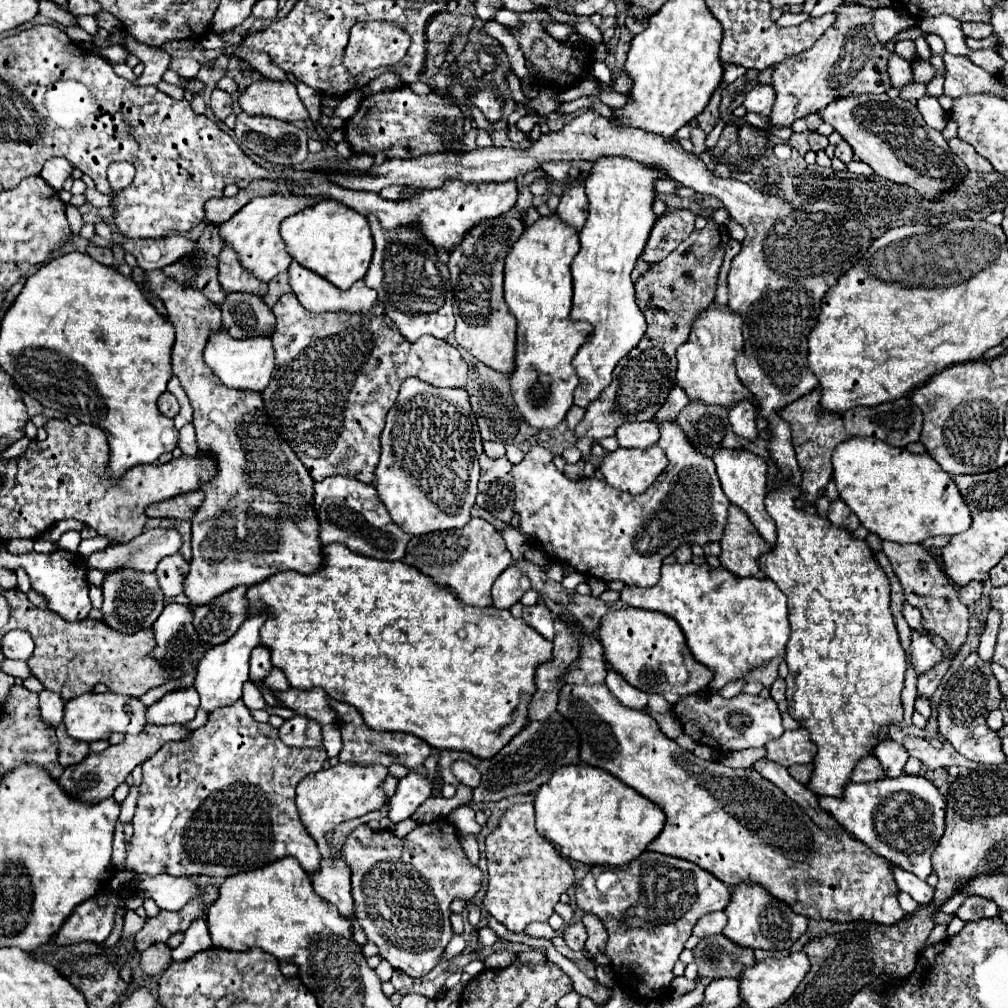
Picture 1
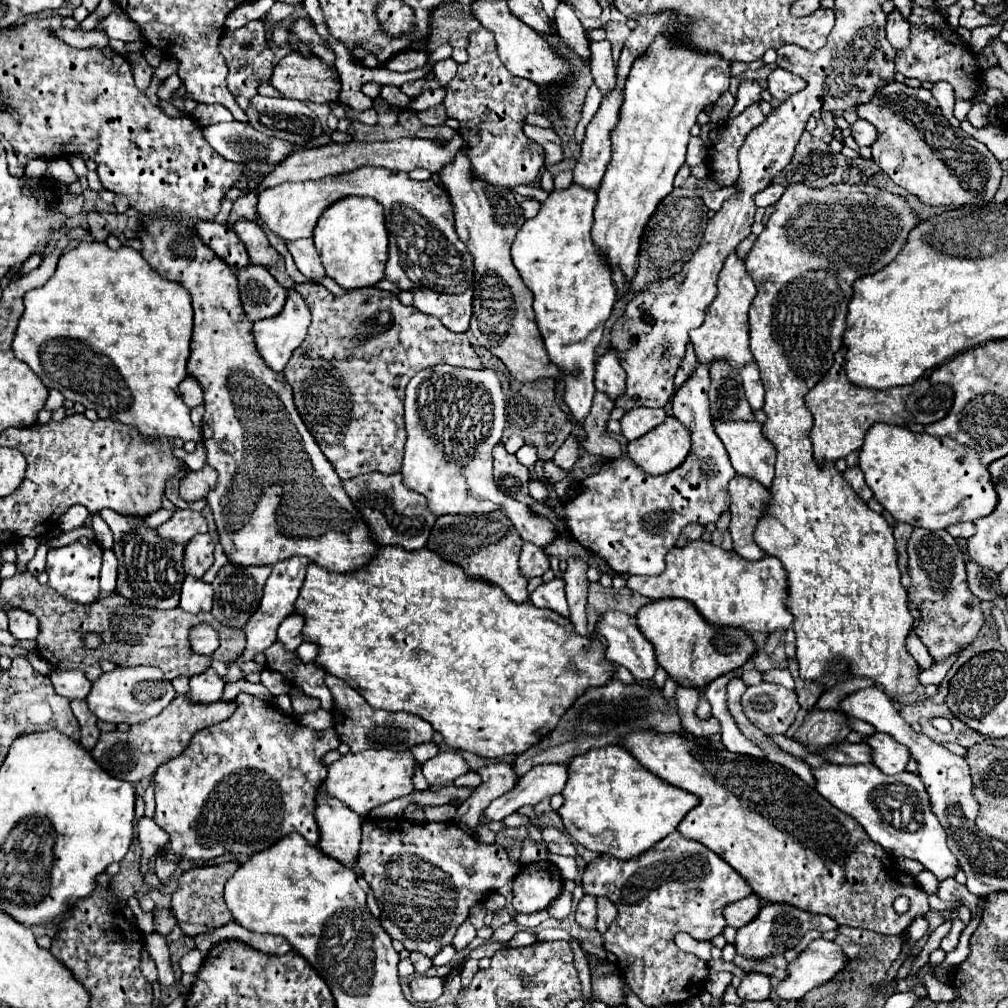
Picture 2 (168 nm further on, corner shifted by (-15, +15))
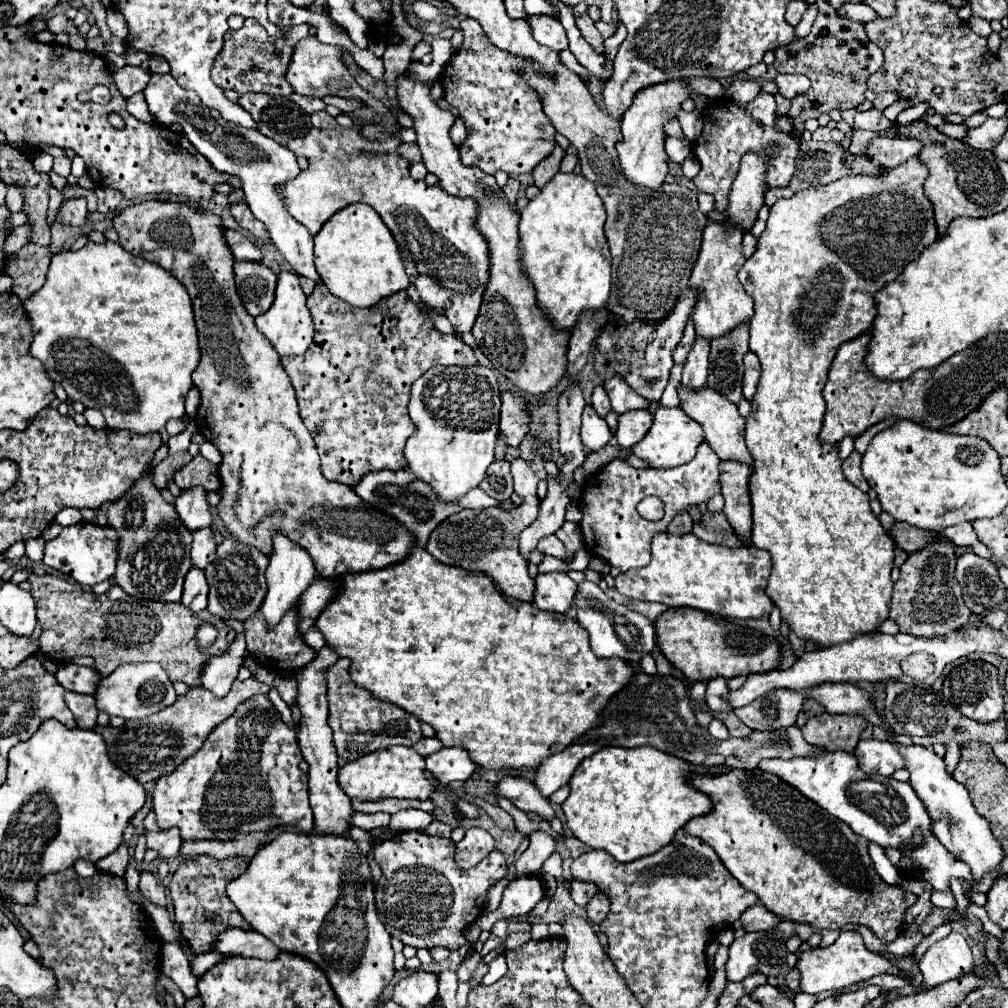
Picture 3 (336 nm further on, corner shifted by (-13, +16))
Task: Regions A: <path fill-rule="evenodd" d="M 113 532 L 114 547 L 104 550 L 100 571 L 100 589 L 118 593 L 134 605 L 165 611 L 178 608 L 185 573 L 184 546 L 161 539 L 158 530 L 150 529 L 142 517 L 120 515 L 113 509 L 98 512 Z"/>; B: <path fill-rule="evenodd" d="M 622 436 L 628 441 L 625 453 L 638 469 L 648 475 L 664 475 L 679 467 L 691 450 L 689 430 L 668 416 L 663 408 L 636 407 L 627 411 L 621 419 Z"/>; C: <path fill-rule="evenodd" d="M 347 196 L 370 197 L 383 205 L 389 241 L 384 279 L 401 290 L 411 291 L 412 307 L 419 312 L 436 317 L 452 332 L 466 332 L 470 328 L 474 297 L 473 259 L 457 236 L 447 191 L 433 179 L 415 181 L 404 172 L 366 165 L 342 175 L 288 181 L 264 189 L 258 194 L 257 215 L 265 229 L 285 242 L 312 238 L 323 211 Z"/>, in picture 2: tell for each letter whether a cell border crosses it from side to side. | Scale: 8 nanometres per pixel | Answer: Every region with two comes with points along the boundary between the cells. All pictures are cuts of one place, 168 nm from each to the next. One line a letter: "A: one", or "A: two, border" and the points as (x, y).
A: two, border (112, 550), (117, 559), (114, 592)
B: two, border (668, 416), (657, 426), (628, 442)
C: one

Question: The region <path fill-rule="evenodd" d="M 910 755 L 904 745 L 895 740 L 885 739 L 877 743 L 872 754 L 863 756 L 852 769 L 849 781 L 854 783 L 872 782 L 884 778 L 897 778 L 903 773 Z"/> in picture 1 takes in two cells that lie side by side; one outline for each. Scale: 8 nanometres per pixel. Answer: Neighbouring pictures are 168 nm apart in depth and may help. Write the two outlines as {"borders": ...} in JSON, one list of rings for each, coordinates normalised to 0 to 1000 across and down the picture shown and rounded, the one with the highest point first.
{"borders":[[[[878,733],[865,743],[866,750],[873,755],[878,772],[890,772],[896,767],[897,759],[903,749],[897,739],[888,734]]],[[[862,748],[862,750],[854,751],[852,758],[849,758],[847,763],[845,763],[842,775],[855,777],[877,772],[878,768],[876,762],[874,762],[873,755],[866,748]]]]}

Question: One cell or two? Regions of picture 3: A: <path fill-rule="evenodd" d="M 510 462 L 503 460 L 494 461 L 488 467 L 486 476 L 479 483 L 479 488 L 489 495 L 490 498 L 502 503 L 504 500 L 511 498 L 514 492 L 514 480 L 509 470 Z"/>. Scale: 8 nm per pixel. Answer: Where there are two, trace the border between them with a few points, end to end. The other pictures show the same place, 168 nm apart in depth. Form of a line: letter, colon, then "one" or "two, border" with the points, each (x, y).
A: one

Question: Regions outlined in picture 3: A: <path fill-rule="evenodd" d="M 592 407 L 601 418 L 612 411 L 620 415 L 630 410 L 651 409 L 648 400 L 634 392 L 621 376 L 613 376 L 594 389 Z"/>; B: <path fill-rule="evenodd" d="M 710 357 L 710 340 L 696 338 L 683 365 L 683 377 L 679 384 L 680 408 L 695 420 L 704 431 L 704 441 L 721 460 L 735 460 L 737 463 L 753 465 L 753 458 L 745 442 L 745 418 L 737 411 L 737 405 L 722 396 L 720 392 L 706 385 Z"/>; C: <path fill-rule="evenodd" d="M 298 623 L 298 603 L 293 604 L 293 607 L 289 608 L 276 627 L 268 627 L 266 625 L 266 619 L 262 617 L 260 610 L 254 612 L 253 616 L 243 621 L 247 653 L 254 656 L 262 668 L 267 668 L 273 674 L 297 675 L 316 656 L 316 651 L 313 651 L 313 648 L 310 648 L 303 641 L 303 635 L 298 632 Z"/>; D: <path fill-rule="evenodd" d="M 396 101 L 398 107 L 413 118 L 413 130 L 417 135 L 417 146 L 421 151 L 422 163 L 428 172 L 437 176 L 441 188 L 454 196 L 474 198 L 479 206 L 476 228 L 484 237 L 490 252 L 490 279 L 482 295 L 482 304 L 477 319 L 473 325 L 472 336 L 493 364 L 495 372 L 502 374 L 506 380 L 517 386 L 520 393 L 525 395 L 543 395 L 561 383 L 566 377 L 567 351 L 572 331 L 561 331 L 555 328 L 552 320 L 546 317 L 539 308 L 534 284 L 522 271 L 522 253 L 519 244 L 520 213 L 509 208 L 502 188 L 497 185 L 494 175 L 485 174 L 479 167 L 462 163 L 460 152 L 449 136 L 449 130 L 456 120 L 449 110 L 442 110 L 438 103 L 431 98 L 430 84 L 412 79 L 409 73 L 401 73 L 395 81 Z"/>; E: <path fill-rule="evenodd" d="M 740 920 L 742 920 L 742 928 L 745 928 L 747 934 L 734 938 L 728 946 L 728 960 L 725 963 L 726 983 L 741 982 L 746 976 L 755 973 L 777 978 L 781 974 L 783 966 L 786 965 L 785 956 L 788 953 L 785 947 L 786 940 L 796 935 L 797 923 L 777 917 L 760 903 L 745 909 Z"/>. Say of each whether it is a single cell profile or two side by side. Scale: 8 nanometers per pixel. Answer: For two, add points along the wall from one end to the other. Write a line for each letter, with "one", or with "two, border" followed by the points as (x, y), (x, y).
A: two, border (602, 384), (608, 397), (612, 410)
B: two, border (680, 384), (693, 388), (706, 385)
C: one
D: one
E: two, border (781, 918), (779, 923), (770, 930), (747, 932)

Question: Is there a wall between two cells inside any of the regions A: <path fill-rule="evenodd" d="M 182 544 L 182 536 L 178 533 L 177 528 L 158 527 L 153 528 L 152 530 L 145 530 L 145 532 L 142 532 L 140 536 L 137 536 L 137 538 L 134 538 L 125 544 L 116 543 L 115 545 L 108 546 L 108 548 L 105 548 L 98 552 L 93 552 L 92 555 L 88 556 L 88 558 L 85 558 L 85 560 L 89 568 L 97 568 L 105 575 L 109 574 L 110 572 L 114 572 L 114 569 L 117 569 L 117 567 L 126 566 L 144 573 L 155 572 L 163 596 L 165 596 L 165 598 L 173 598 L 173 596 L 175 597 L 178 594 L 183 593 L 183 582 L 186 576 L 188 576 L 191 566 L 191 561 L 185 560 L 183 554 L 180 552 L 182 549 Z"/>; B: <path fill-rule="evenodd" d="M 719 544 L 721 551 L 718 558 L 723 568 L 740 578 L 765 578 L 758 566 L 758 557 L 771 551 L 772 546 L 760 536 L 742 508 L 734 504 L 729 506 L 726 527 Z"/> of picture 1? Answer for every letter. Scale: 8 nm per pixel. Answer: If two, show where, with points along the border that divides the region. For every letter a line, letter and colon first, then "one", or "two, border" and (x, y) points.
A: two, border (179, 551), (164, 557), (157, 564), (155, 571)
B: one

